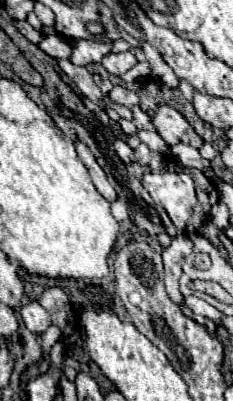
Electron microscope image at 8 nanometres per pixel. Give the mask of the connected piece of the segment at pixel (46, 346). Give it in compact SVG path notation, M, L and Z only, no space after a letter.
M50 326L46 332L44 332L44 342L42 342L42 350L44 350L44 360L48 360L48 352L50 352L50 348L60 340L60 328L58 326Z

